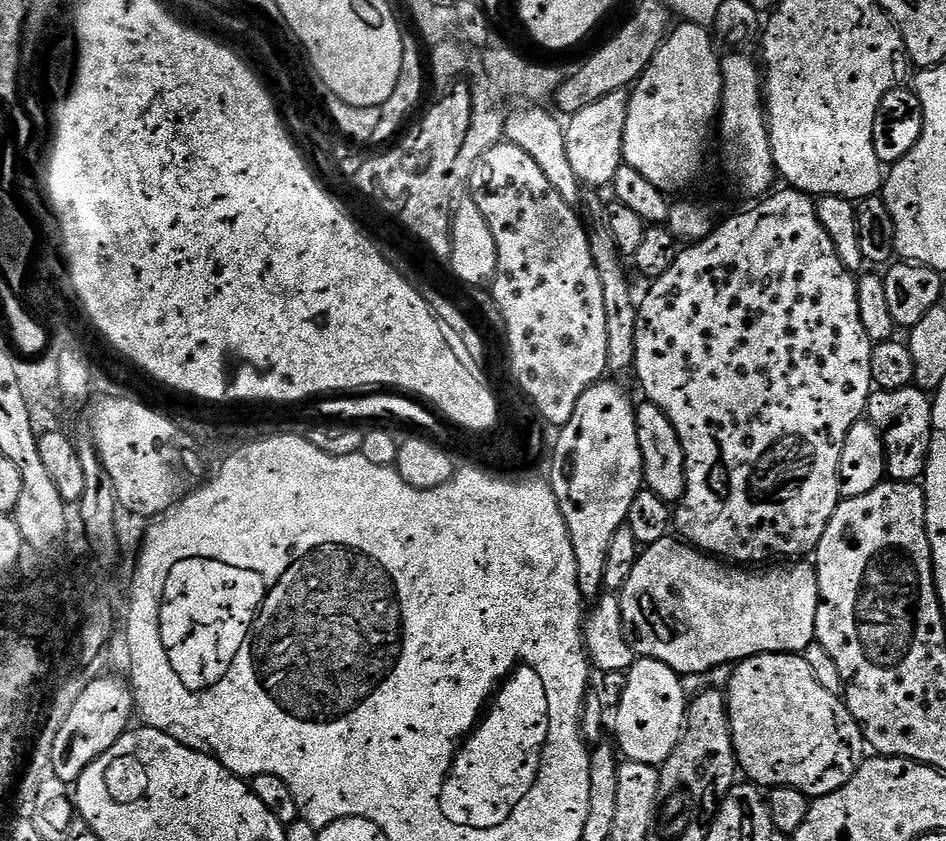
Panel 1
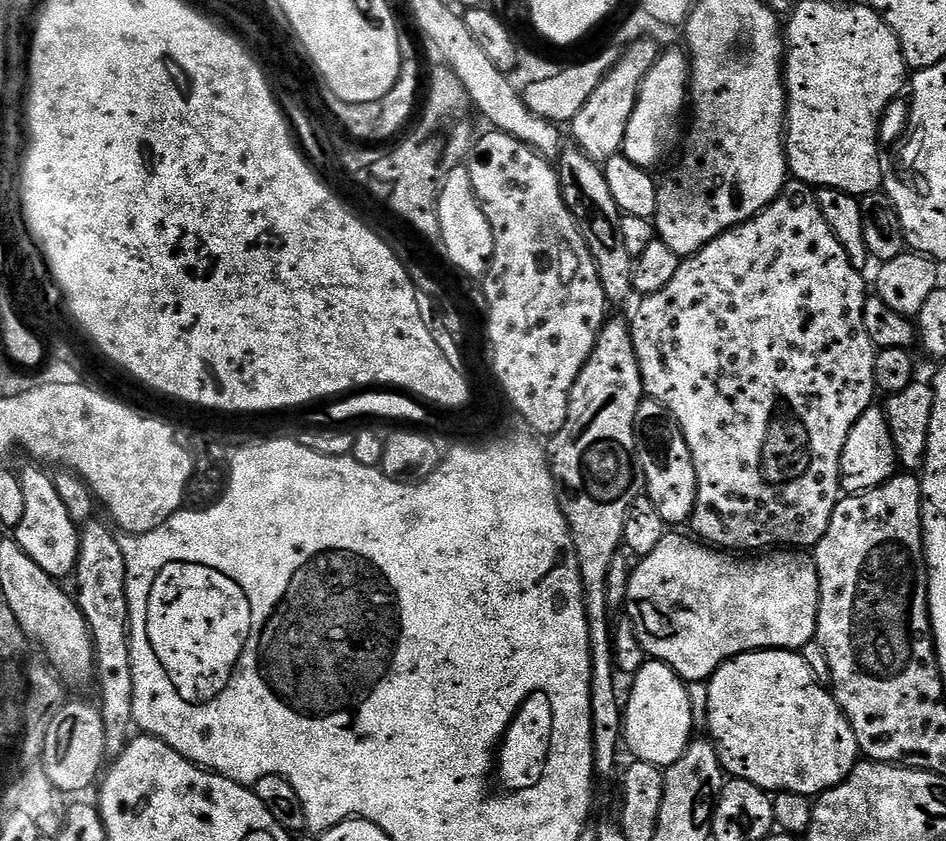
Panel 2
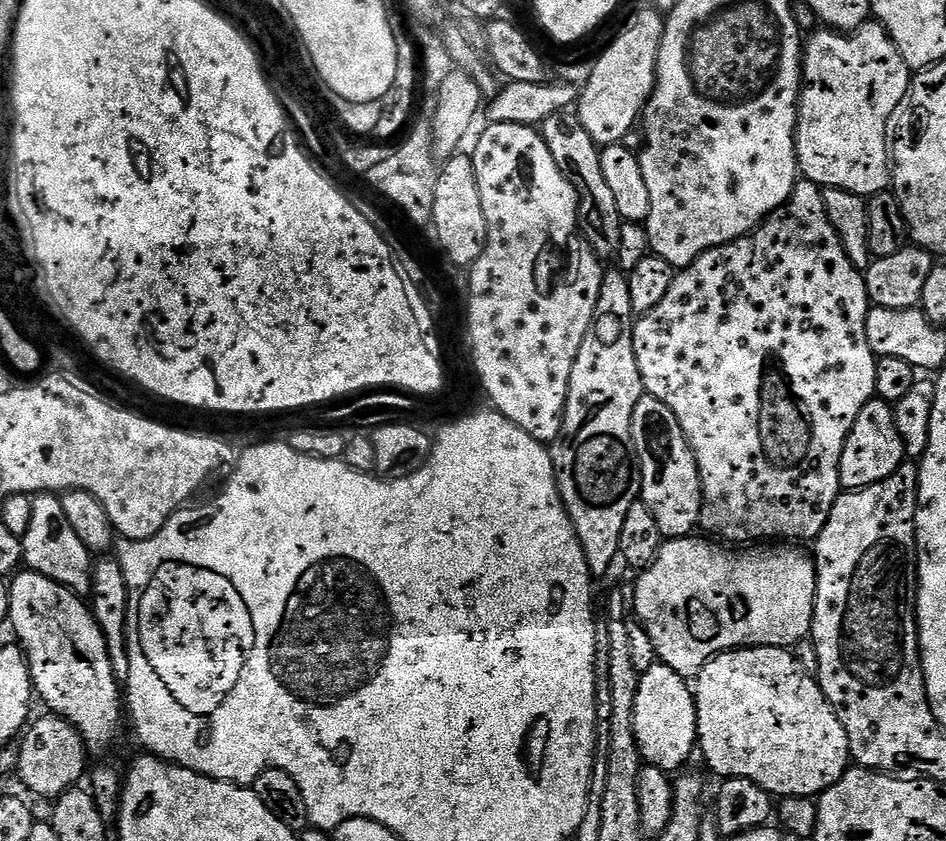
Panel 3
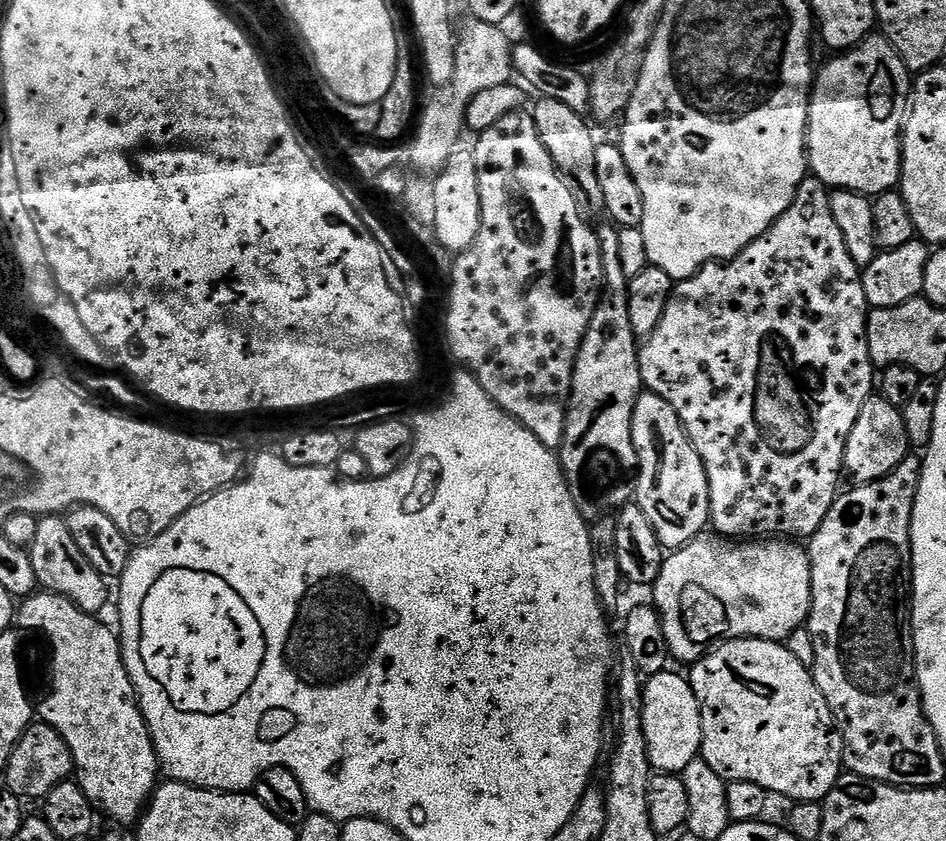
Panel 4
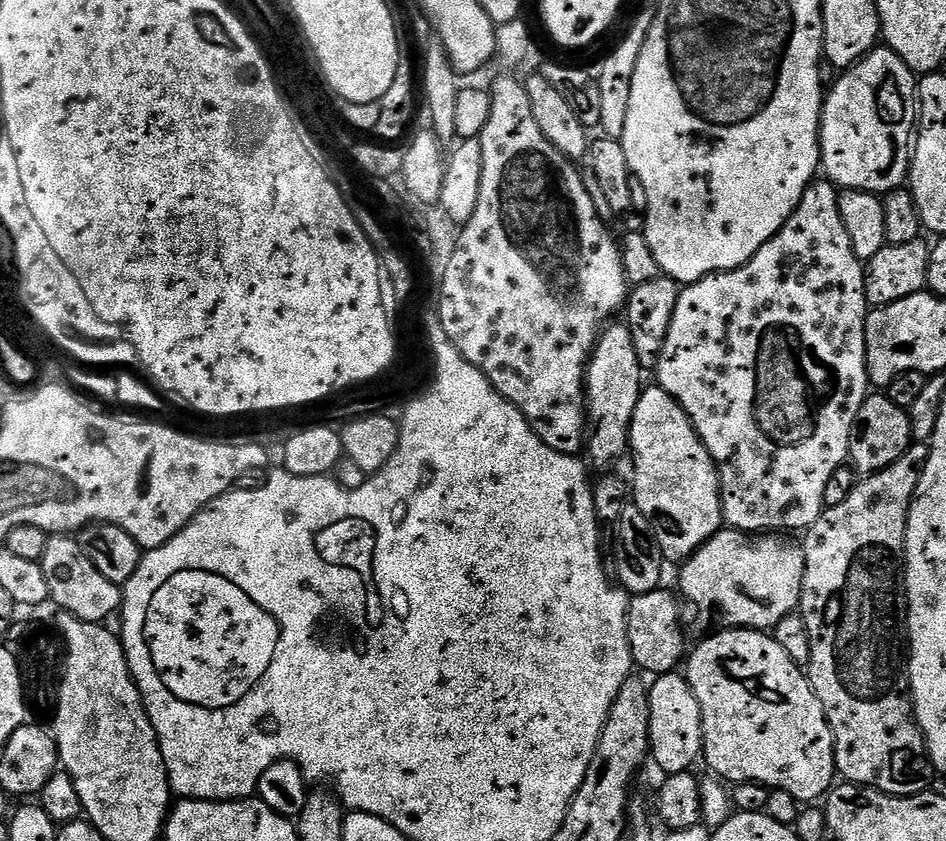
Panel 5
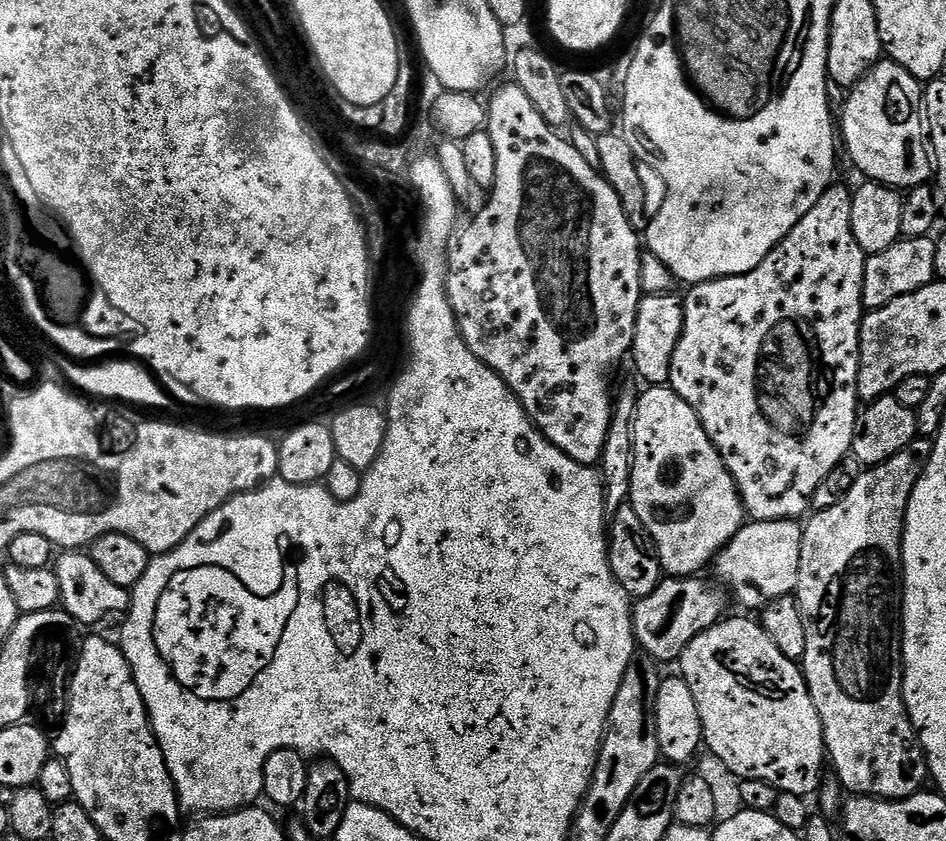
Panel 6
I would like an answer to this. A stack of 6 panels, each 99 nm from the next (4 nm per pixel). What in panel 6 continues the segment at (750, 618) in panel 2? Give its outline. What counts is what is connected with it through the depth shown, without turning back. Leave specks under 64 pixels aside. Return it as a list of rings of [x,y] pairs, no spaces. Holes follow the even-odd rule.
[[[752,520],[730,538],[714,561],[715,579],[744,608],[762,610],[770,602],[795,593],[802,558],[804,529],[794,520]]]

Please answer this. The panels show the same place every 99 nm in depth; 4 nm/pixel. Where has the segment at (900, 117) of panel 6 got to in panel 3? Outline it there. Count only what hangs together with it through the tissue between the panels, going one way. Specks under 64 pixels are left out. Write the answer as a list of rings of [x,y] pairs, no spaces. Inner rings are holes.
[[[869,22],[854,32],[847,34],[835,30],[817,30],[807,37],[802,48],[802,87],[800,90],[800,106],[796,117],[796,163],[803,179],[812,180],[819,184],[821,189],[837,188],[850,190],[854,194],[865,198],[885,191],[890,184],[890,132],[888,136],[888,123],[896,111],[901,111],[906,97],[910,91],[910,70],[898,54],[898,46],[890,38],[890,34],[878,22]]]

